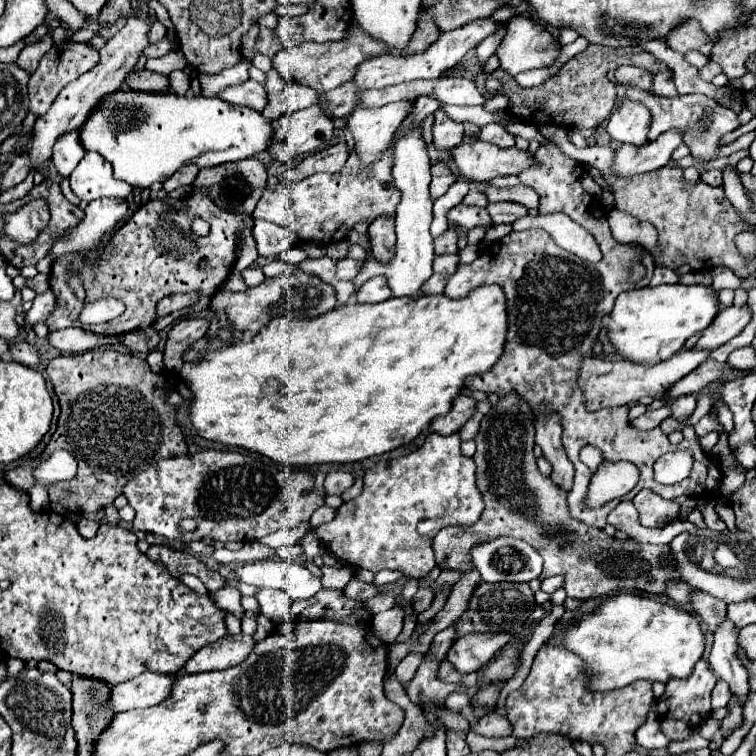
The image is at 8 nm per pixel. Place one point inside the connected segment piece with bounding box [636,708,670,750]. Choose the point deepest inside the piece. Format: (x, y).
(649, 735)

